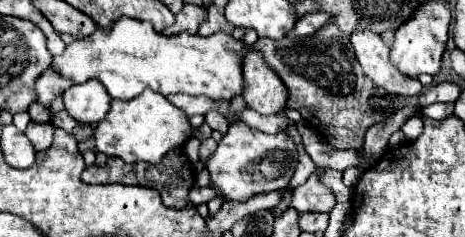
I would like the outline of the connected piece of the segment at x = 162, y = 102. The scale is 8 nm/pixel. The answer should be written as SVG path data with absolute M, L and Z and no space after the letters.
M146 89L142 95L130 101L114 99L108 115L96 125L94 137L96 149L108 157L120 157L126 163L158 163L168 151L184 145L192 137L192 133L188 115L182 109L174 107L164 95Z

